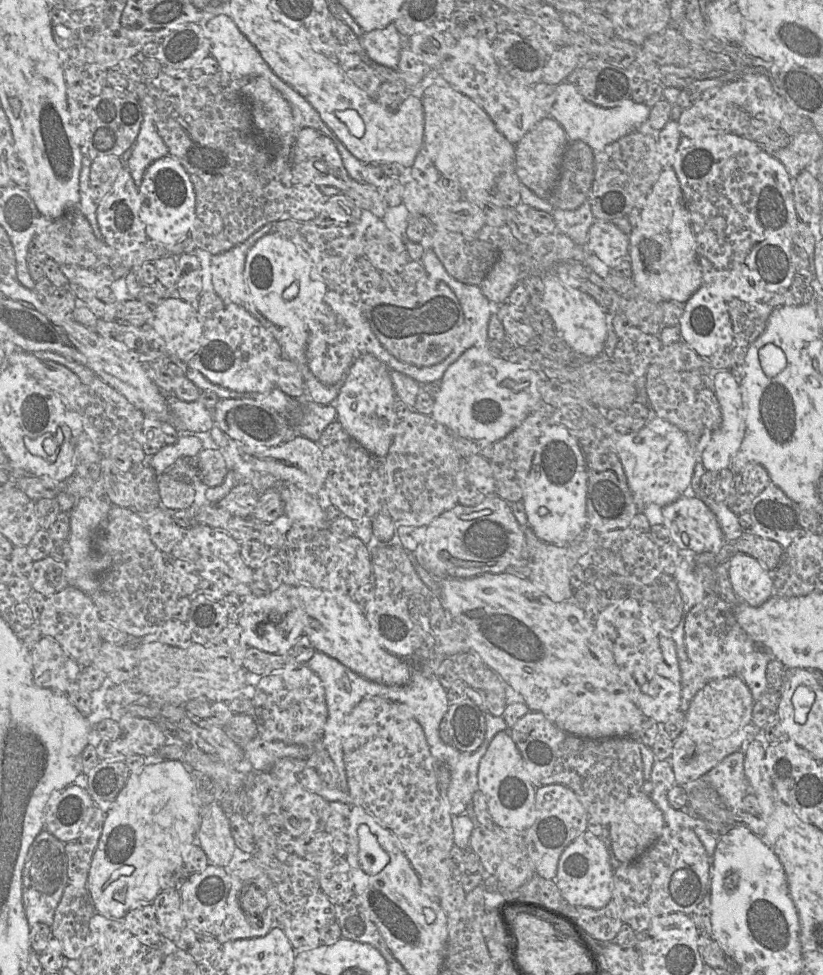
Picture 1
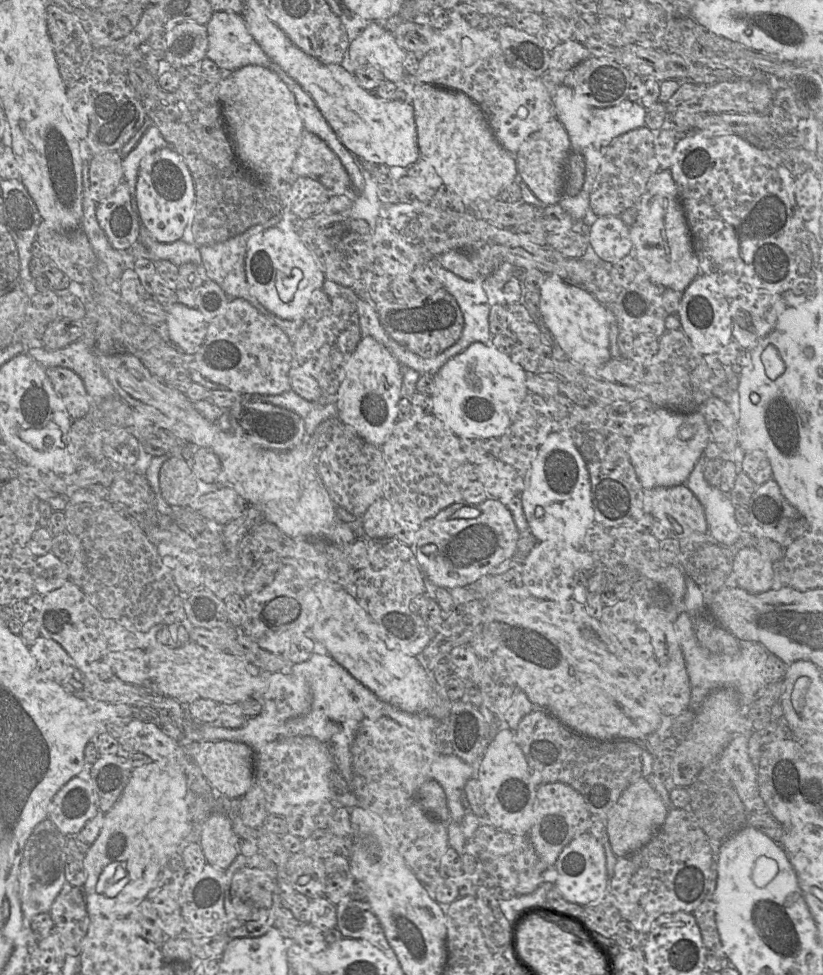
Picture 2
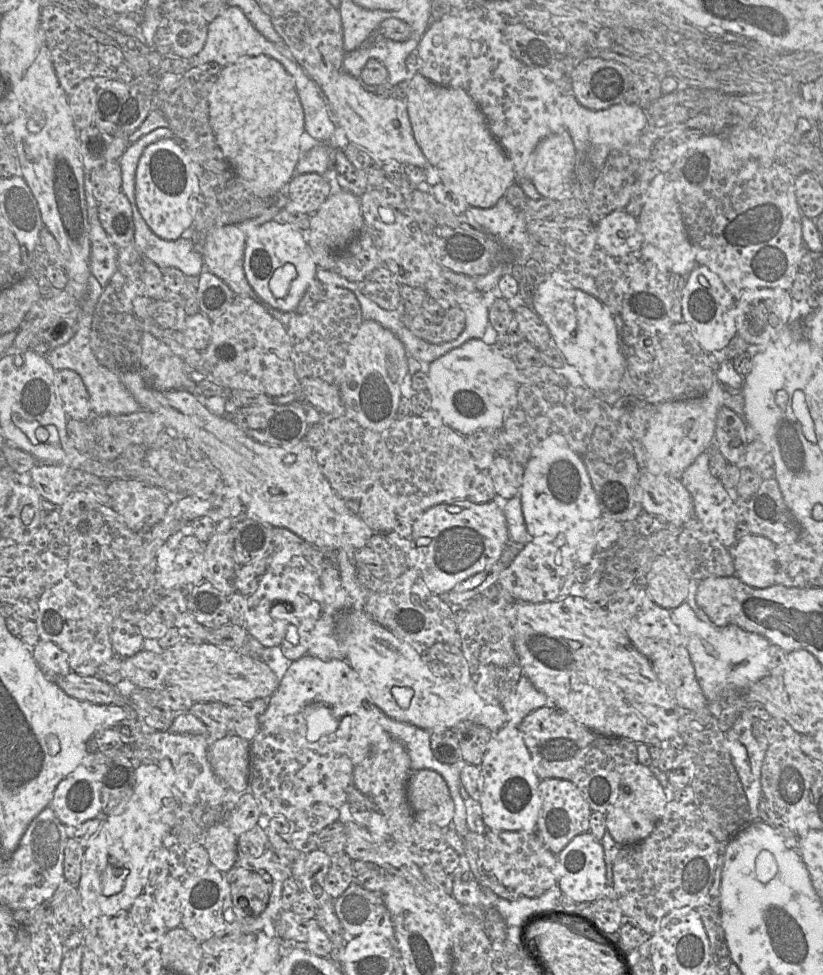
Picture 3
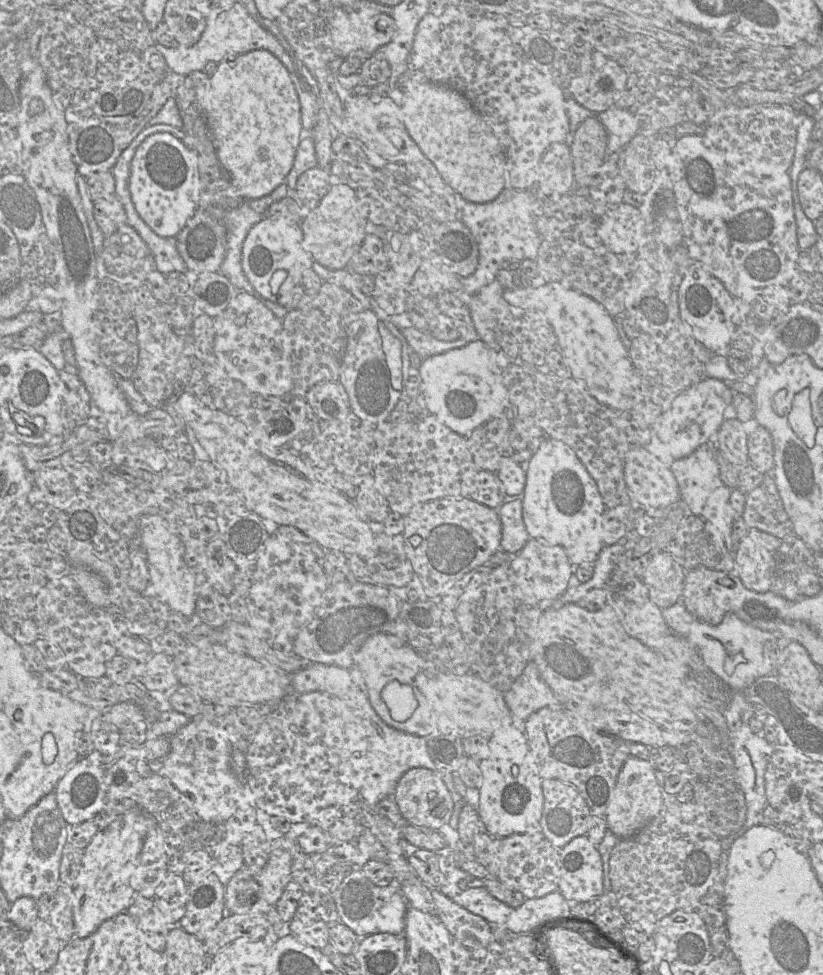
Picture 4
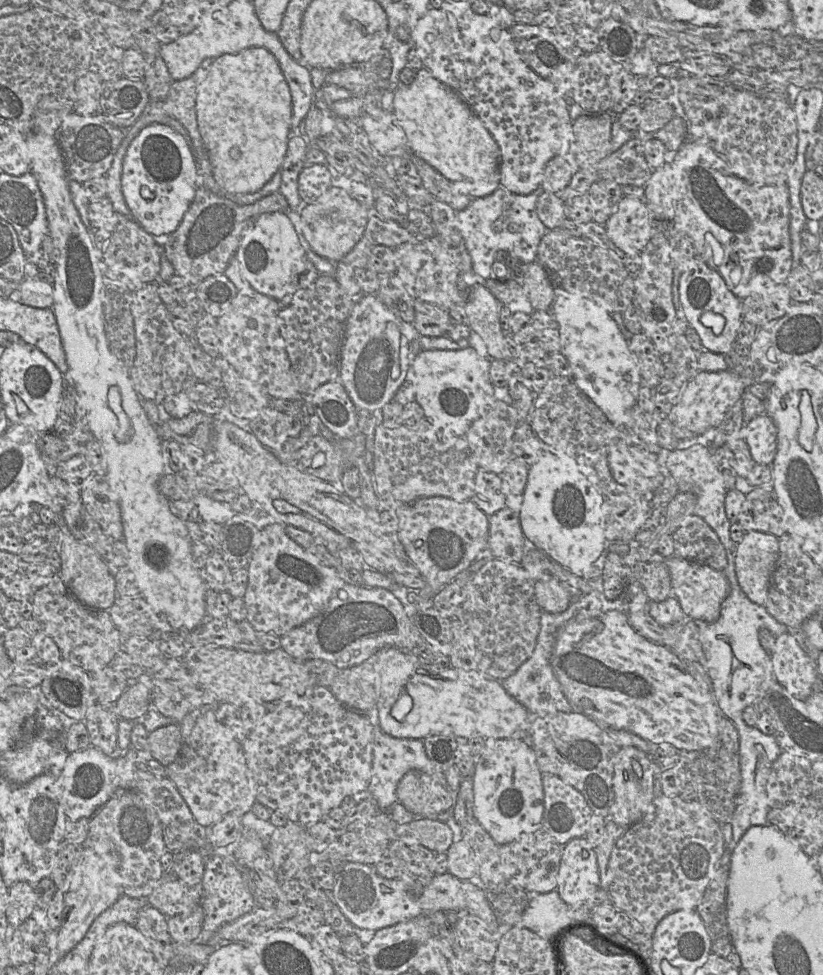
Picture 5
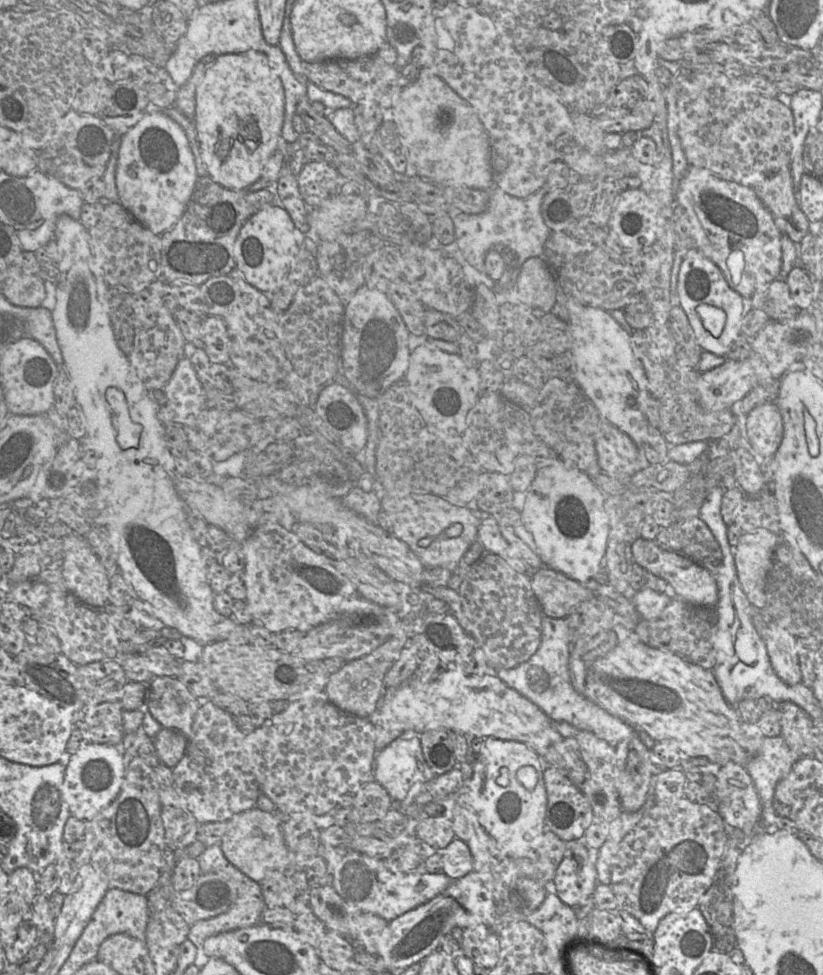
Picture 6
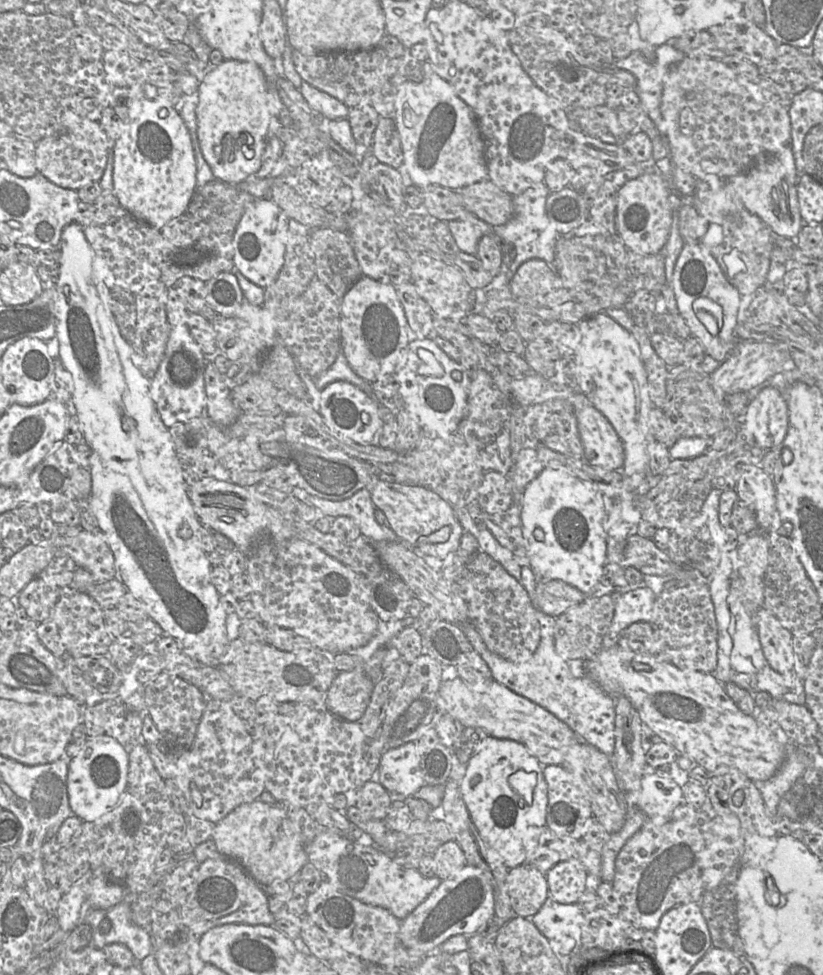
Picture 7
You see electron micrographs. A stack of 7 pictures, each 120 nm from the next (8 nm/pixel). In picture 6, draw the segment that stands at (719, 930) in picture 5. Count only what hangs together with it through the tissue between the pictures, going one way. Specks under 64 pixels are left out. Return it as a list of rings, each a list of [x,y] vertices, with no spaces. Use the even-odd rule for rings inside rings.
[[[727,826],[727,843],[721,856],[720,869],[712,877],[712,883],[699,903],[699,909],[713,935],[714,950],[726,954],[730,954],[736,947],[733,931],[733,886],[738,858],[745,845],[744,833],[738,828]]]

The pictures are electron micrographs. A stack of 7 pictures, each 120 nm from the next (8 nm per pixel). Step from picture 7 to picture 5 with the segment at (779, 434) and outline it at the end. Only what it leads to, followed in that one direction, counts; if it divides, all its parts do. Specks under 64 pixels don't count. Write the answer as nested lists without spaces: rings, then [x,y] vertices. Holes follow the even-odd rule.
[[[763,413],[746,423],[745,439],[750,454],[757,464],[770,465],[776,454],[777,428],[771,417]]]

